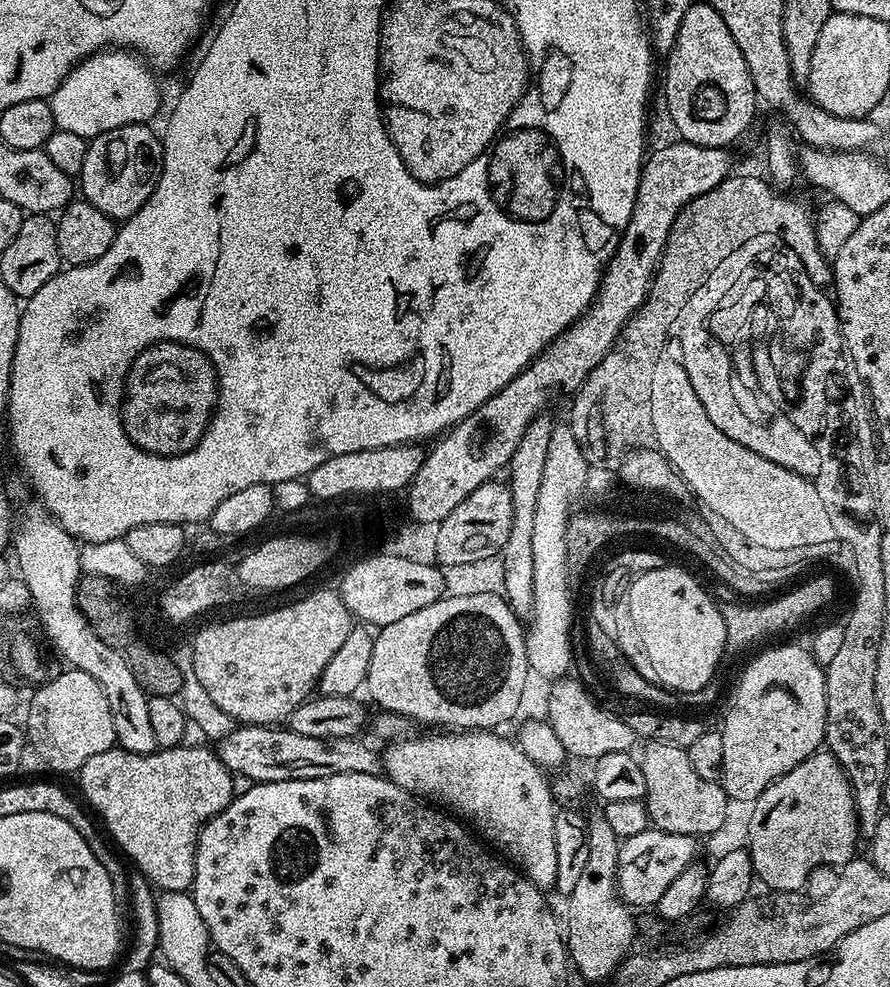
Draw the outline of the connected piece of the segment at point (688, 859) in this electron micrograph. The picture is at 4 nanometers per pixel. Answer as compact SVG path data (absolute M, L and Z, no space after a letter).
M649 827L642 834L623 841L618 858L618 878L620 899L633 909L651 909L666 894L670 882L681 876L686 869L693 867L696 860L697 837L686 834L670 834L654 827Z

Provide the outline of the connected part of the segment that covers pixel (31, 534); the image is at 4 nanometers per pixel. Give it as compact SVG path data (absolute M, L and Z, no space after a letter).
M37 510L33 516L24 516L21 520L19 517L10 537L10 548L11 551L16 551L14 564L18 569L19 579L26 582L26 590L30 590L32 608L34 612L40 615L40 624L44 627L45 634L52 639L53 646L72 663L69 665L73 669L90 674L102 686L102 690L110 702L110 714L114 718L116 744L121 748L125 748L127 752L133 752L134 754L157 751L158 745L154 738L154 729L150 726L148 696L143 686L134 678L124 653L106 646L106 642L102 642L98 638L98 634L92 629L80 607L76 605L76 591L80 585L82 575L80 571L81 545L61 526L60 521L55 516L50 516L43 510Z

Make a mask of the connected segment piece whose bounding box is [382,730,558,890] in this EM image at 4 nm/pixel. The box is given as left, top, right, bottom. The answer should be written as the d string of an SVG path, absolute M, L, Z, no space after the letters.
M448 730L443 734L413 735L389 743L382 752L382 768L388 779L413 796L455 814L489 845L497 844L534 887L555 889L558 850L554 826L558 809L552 801L552 784L544 777L547 775L526 758L515 739L495 736L495 731Z

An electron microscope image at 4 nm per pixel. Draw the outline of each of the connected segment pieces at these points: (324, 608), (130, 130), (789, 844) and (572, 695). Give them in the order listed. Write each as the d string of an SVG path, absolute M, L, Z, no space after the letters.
M335 587L320 588L317 592L312 592L309 596L304 596L301 600L296 600L293 604L288 604L285 608L276 608L273 612L264 612L261 616L236 616L233 620L220 620L217 624L208 624L197 635L191 637L194 646L194 671L198 676L198 681L202 682L202 687L214 698L214 703L219 709L224 710L237 725L246 724L267 724L269 726L280 726L291 721L292 715L300 706L307 703L310 697L317 691L320 683L320 675L326 670L326 666L338 650L342 650L342 644L352 633L354 627L354 617L352 611L346 606L346 602L340 597L339 591Z
M127 124L118 126L118 130L106 130L106 134L98 134L88 140L86 162L82 162L82 170L78 177L78 188L83 199L89 200L102 214L112 220L123 222L128 220L143 206L150 194L154 194L154 186L158 186L158 178L164 165L164 141L148 124Z
M817 750L785 776L776 779L751 805L752 817L748 820L748 844L746 851L752 859L752 871L773 892L799 892L805 886L808 875L823 864L839 866L848 863L857 855L858 825L852 787L842 766L827 750Z
M561 678L548 689L549 710L547 722L558 734L558 742L568 751L569 757L594 762L602 754L627 752L637 743L637 736L631 732L624 718L607 712L578 681Z

